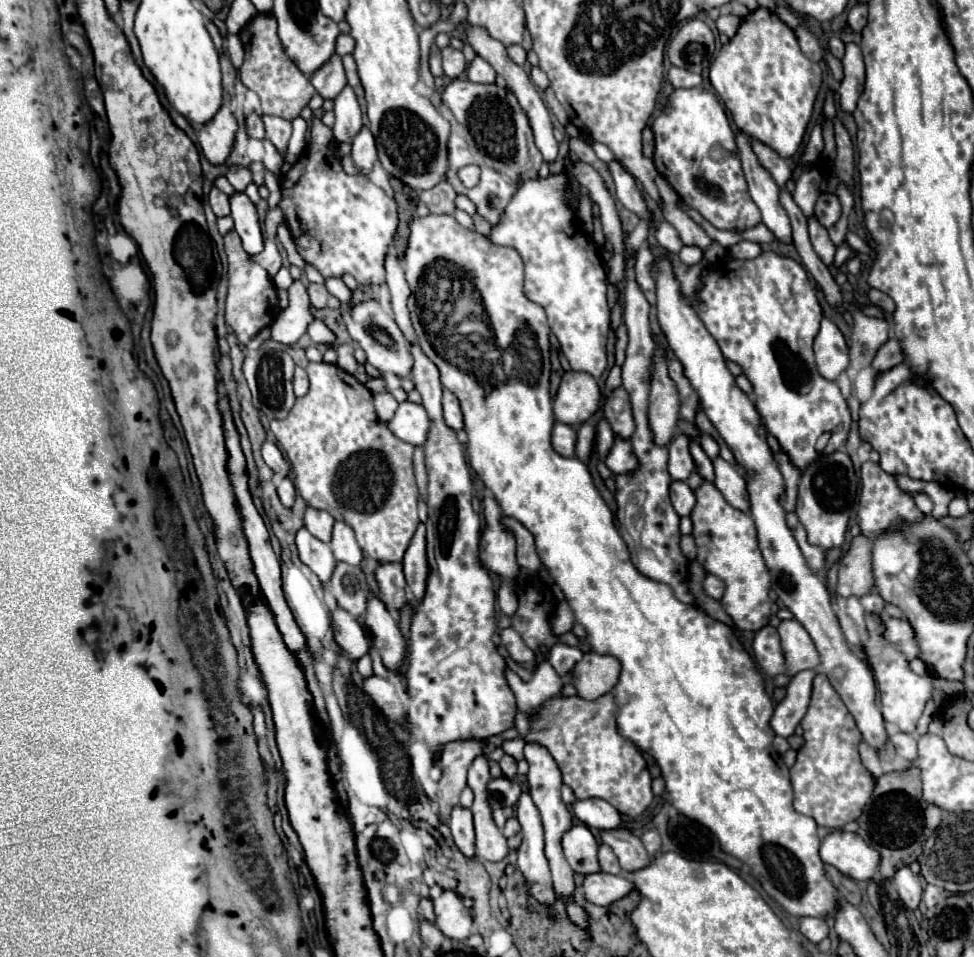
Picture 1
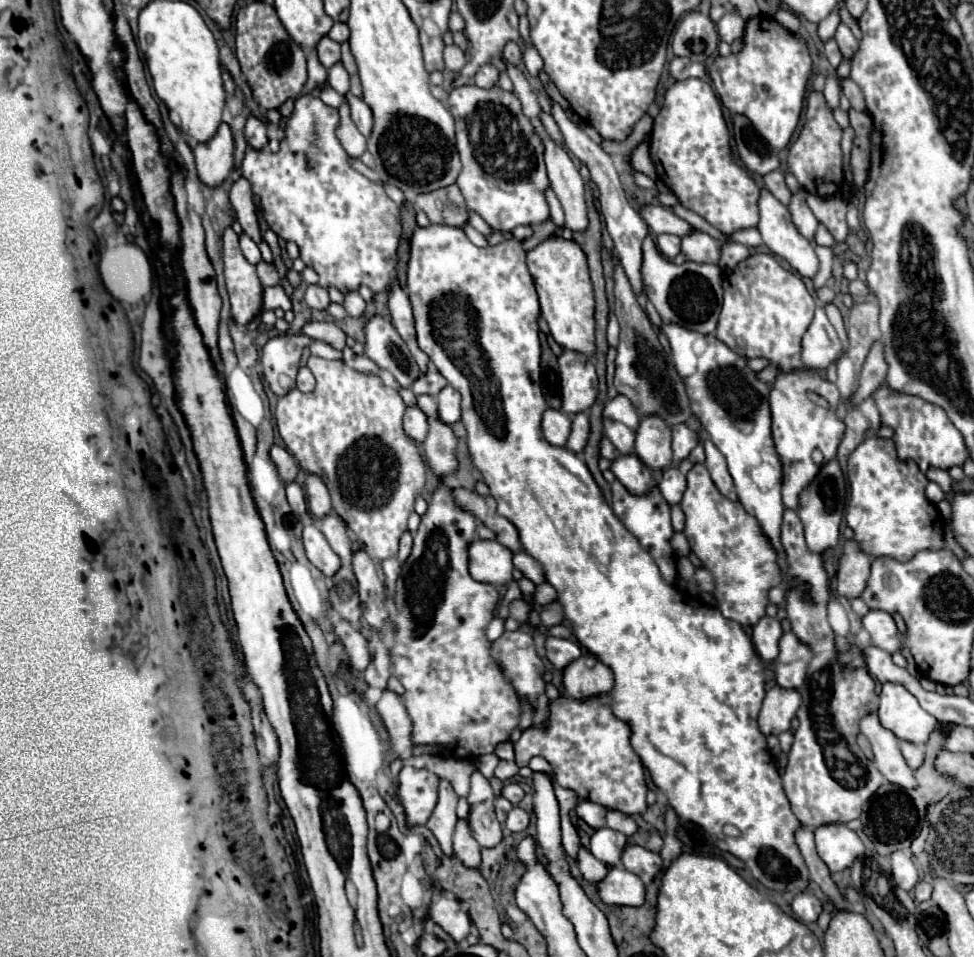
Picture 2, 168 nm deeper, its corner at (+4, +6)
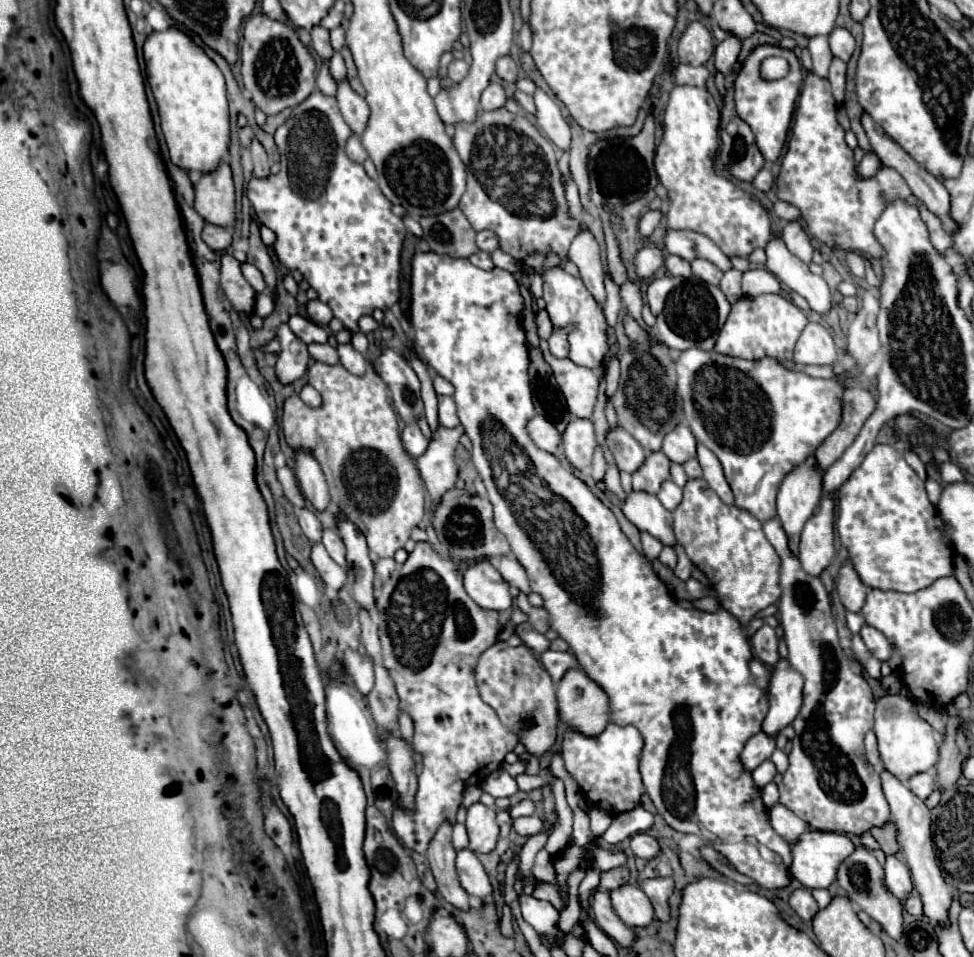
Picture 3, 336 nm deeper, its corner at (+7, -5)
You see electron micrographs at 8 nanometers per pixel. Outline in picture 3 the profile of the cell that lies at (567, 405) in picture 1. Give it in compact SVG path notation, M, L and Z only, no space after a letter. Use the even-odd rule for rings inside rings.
M541 339L540 349L544 359L548 361L548 365L554 371L554 377L566 397L570 413L574 417L586 417L586 419L592 417L592 409L598 399L600 377L592 369L580 367L580 365L572 363L570 359L552 357L545 349L545 342L548 341Z

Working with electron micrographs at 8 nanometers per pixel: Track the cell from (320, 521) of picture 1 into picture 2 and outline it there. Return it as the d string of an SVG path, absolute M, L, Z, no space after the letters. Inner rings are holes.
M309 474L305 492L307 492L307 506L309 506L311 516L315 520L325 518L331 512L331 500L329 500L329 492L327 492L325 484L321 482L321 478Z

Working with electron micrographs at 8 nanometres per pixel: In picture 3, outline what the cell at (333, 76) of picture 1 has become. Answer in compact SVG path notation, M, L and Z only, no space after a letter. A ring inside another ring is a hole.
M316 25L316 27L310 29L310 35L312 35L312 47L314 47L314 51L316 51L322 59L330 59L332 53L334 53L334 49L332 49L332 45L330 45L328 31L326 31L324 27Z

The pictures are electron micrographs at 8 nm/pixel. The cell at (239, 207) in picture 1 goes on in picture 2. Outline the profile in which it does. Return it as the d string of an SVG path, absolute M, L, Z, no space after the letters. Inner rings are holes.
M239 234L239 242L241 242L241 250L243 250L243 256L251 262L251 264L257 264L261 260L261 252L259 252L259 246L255 242L251 242L251 238L247 238L247 234Z

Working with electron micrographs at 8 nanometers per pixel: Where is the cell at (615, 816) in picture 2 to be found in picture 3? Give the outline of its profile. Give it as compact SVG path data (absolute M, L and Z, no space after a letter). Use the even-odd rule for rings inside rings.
M636 833L632 837L632 843L630 843L632 851L636 857L642 857L642 859L654 859L660 855L660 843L656 837L648 835L648 833Z

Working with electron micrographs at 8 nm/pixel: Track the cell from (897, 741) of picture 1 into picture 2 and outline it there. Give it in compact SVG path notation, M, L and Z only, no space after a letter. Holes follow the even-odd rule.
M901 742L901 752L911 770L923 764L923 746L915 746L913 742Z

